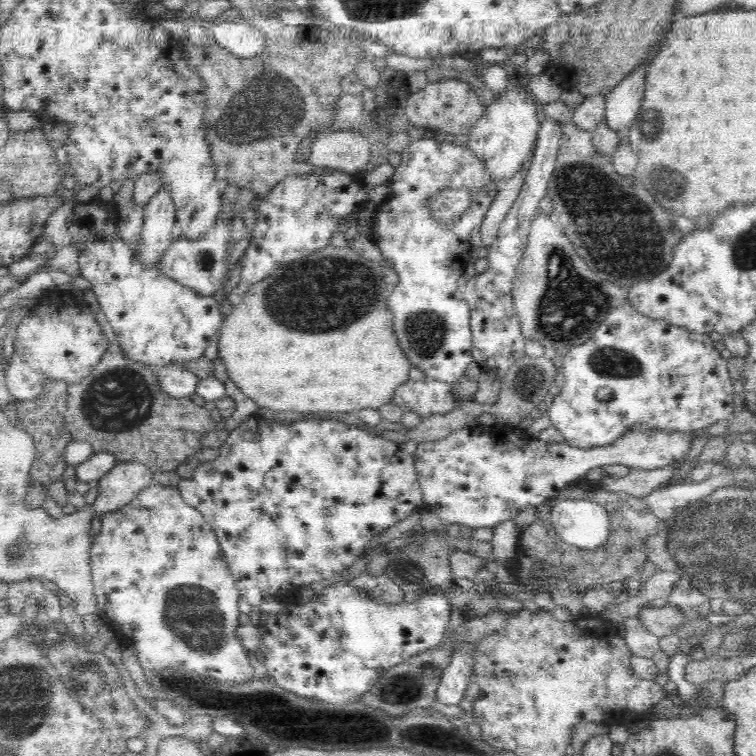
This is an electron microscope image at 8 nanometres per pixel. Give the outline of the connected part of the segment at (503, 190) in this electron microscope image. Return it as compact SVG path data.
M528 160L518 174L514 174L512 178L502 180L502 182L498 182L496 194L491 202L491 206L484 221L478 227L481 234L481 246L491 247L492 242L496 240L500 225L506 219L510 208L514 206L514 201L523 187L523 182L525 181L530 165L531 160Z

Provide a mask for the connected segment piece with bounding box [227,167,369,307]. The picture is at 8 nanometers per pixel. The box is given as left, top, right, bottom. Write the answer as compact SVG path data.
M316 168L313 174L286 176L257 206L258 219L248 248L240 258L241 279L228 297L235 307L251 284L268 278L281 264L308 256L329 246L332 233L343 228L346 218L354 217L362 205L369 204L364 184L356 175L334 168Z

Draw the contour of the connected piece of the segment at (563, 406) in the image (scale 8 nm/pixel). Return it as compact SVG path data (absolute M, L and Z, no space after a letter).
M626 302L622 306L608 312L608 316L601 321L596 328L594 336L586 340L584 344L572 347L563 356L560 363L564 381L556 383L556 391L553 393L547 404L543 407L547 417L563 436L563 440L576 448L592 448L596 446L610 446L616 440L624 436L626 432L638 432L638 428L649 430L659 430L660 432L683 432L691 434L700 428L711 427L712 424L724 418L731 418L734 412L734 388L732 379L728 374L728 362L721 357L721 353L714 347L714 341L710 335L700 332L690 332L687 328L680 328L668 324L667 320L652 320L647 316L642 316L630 303Z

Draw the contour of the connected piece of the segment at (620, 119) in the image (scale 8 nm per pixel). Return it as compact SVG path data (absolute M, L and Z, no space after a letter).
M648 66L634 70L606 96L605 121L610 130L618 133L620 143L629 141L627 134L636 114L640 112L644 98L646 68Z

